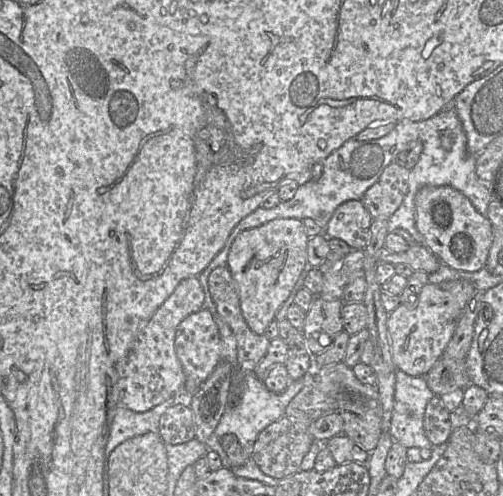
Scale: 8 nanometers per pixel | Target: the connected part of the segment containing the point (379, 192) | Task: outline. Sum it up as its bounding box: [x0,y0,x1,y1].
[360,162,410,219]

